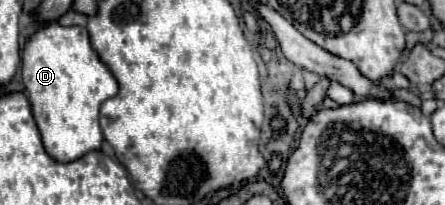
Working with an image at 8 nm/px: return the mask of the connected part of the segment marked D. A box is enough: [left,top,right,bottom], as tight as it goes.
[21,22,119,162]

